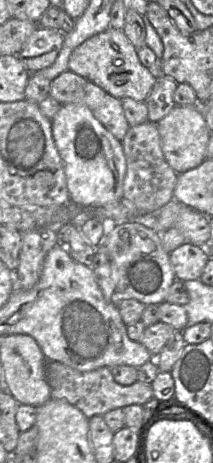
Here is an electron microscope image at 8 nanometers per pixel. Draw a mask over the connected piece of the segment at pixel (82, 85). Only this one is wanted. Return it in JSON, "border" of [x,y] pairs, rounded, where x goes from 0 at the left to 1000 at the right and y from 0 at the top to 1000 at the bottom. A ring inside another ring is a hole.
{"border":[[[310,151],[239,175],[230,205],[282,227],[362,222],[404,229],[441,253],[559,305],[610,274],[568,216],[418,173]]]}

